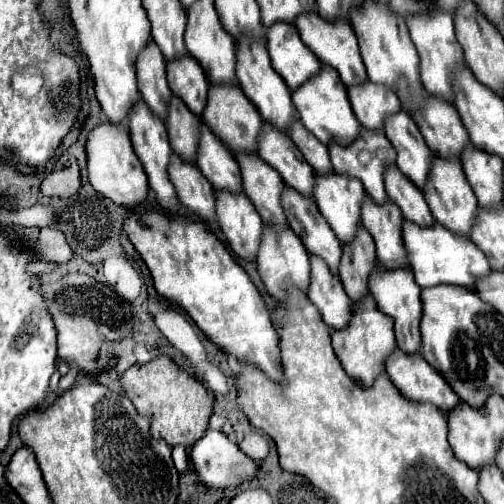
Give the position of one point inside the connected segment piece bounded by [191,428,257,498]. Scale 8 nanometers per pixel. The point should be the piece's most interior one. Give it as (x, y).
(220, 464)

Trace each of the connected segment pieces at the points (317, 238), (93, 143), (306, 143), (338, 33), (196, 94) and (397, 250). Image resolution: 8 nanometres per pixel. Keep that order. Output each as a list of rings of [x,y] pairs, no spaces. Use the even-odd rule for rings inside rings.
[[[285,186],[281,206],[285,206],[287,222],[291,230],[301,238],[307,252],[321,256],[329,264],[333,274],[337,274],[341,260],[341,242],[337,242],[331,226],[317,210],[315,200],[297,194],[291,186]]]
[[[103,120],[89,132],[85,150],[87,150],[87,174],[95,192],[125,208],[137,208],[147,200],[149,192],[147,176],[137,154],[133,152],[127,126],[113,126],[113,122]]]
[[[297,118],[297,122],[293,122],[293,130],[289,130],[289,132],[291,132],[289,134],[291,140],[303,152],[305,160],[313,166],[315,172],[323,174],[323,172],[331,170],[327,146],[321,146],[321,142],[317,142],[317,138],[313,138],[313,134],[309,134],[309,130],[305,130],[305,126],[301,126],[299,118]]]
[[[313,12],[313,14],[301,14],[301,18],[297,18],[297,30],[301,34],[301,40],[313,50],[313,54],[321,62],[333,66],[339,72],[345,86],[361,84],[367,80],[365,64],[361,60],[357,36],[351,28],[351,22],[325,22],[325,18],[321,18],[317,12]]]
[[[185,54],[185,58],[181,58],[181,62],[173,62],[173,66],[167,62],[167,80],[171,92],[179,96],[195,116],[201,116],[207,104],[209,80],[201,66],[193,62],[193,56]]]
[[[367,194],[365,198],[365,206],[361,206],[361,224],[375,238],[379,264],[385,268],[407,266],[409,262],[401,240],[401,210],[397,210],[393,200],[385,202],[385,206],[377,206]]]

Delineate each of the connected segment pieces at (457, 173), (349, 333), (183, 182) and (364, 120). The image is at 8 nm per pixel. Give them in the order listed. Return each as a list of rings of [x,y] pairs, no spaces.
[[[433,158],[433,170],[429,172],[429,186],[425,186],[425,200],[431,208],[433,218],[449,228],[455,234],[469,236],[475,212],[477,212],[477,198],[463,174],[461,162],[445,162],[443,158]]]
[[[373,296],[365,298],[361,306],[353,306],[353,322],[349,322],[349,330],[337,330],[331,334],[333,350],[341,360],[345,372],[355,378],[363,386],[371,386],[373,380],[385,370],[385,358],[395,350],[395,334],[393,334],[393,320],[387,314],[377,310]]]
[[[173,154],[173,162],[169,164],[169,174],[173,174],[171,182],[177,186],[177,198],[191,212],[199,214],[205,220],[215,218],[215,198],[213,186],[195,166],[185,166],[177,154]]]
[[[365,82],[365,86],[353,86],[349,92],[349,102],[361,126],[369,130],[383,128],[385,118],[401,110],[401,102],[389,86],[377,86],[375,82]]]

